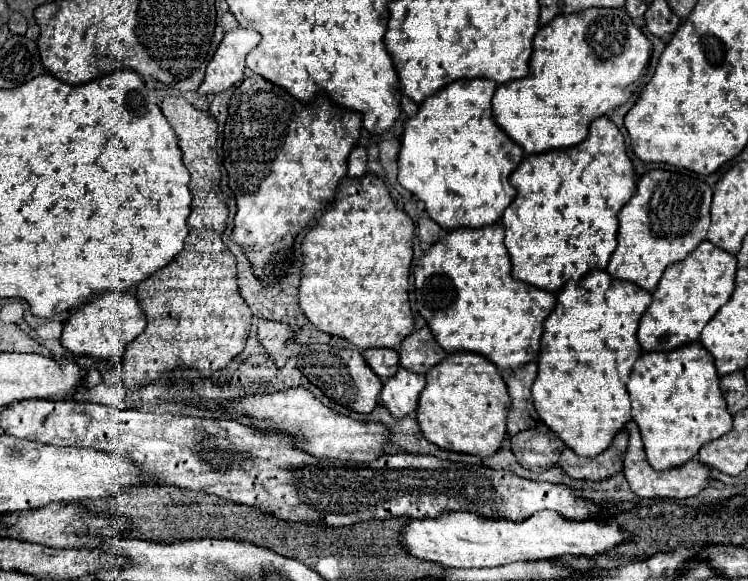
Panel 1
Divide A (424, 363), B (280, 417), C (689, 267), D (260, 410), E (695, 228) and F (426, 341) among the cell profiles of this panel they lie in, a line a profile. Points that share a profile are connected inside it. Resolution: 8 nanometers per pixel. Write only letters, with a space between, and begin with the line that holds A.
A F
B D
C
E

